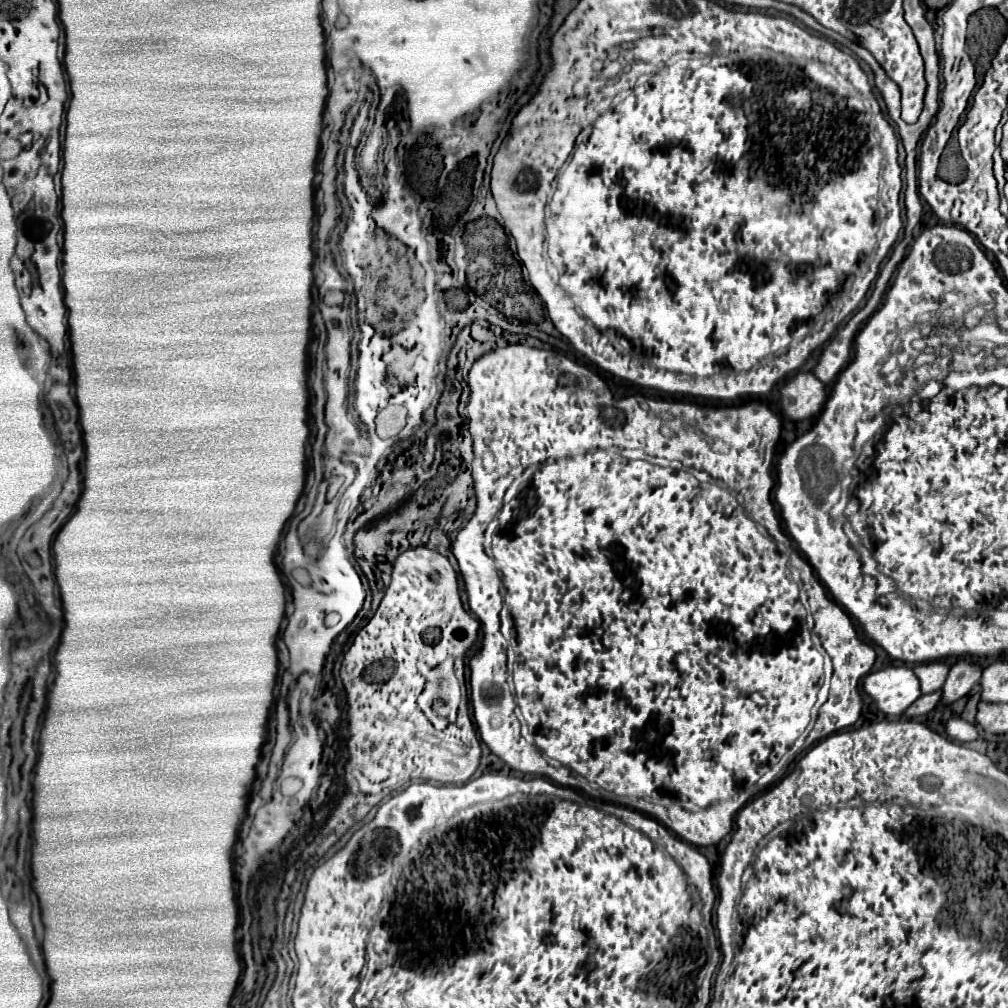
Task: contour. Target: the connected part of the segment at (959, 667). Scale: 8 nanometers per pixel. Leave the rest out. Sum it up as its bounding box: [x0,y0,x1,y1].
[942,659,982,705]

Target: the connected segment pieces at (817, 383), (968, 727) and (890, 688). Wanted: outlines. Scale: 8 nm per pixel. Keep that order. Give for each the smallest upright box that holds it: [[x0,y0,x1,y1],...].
[[782,373,828,421],[946,717,978,743],[864,665,922,715]]

